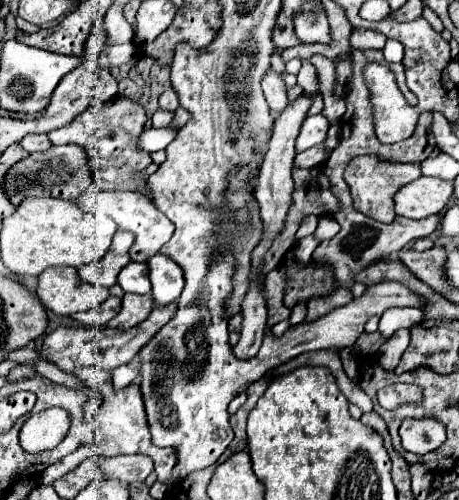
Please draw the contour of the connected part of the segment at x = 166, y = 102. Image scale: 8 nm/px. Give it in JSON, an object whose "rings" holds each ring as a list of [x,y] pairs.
{"rings":[[[166,88],[160,96],[160,108],[162,110],[168,110],[168,112],[174,112],[178,108],[178,96],[172,88]]]}

